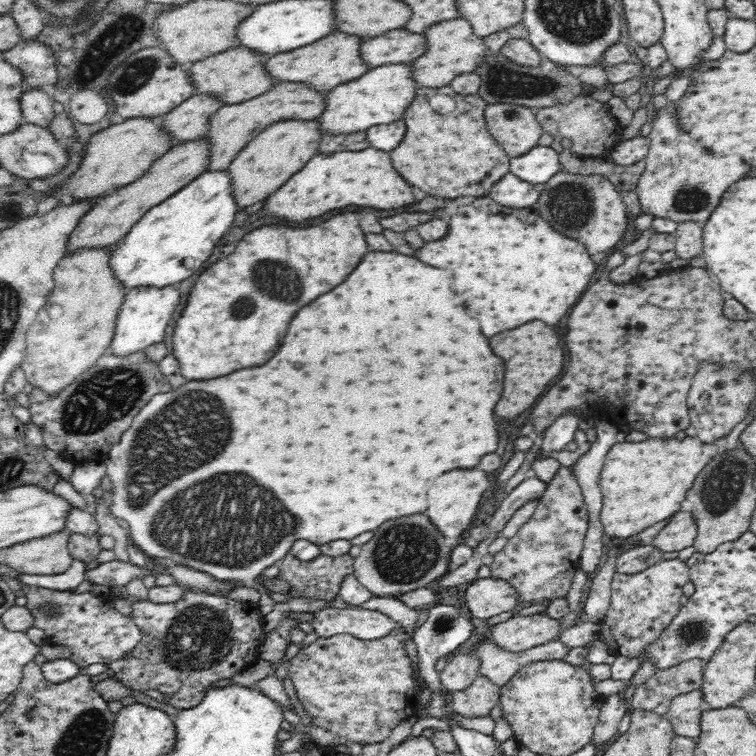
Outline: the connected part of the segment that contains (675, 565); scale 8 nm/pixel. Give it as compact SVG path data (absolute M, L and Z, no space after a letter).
M679 558L653 564L636 574L615 573L611 584L611 602L606 616L600 622L601 627L598 637L609 646L615 656L635 657L643 655L643 652L647 651L647 648L661 637L661 634L665 632L682 608L680 604L680 599L684 596L682 587L691 581L689 574L690 569L687 563Z

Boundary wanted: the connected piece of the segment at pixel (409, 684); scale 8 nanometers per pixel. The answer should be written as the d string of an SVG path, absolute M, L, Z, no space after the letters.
M398 626L390 634L373 641L337 634L330 638L316 637L309 646L302 647L290 661L289 678L295 686L302 706L315 718L317 726L332 732L342 740L378 744L384 742L402 721L415 716L420 705L418 696L421 690L412 677L410 658L406 655L404 646L407 640L412 640L412 634Z

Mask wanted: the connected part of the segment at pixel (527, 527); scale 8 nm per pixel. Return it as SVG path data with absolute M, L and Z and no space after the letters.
M560 467L538 500L534 516L494 555L489 566L490 577L510 583L522 607L547 605L556 599L566 599L574 571L580 568L579 560L588 526L589 514L581 486L570 468Z

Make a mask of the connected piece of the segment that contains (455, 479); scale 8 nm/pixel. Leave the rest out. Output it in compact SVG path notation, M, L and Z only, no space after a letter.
M478 468L474 470L452 470L442 474L442 478L438 478L432 486L432 490L428 492L428 518L434 524L436 529L444 535L444 537L459 537L470 526L478 504L482 500L482 493L488 490L490 480L486 478L486 474Z

